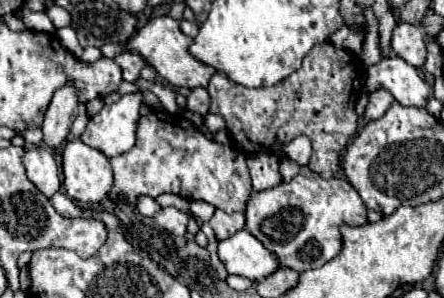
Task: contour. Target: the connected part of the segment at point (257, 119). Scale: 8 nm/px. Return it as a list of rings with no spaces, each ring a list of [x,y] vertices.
[[[330,42],[314,46],[300,70],[270,88],[234,84],[224,72],[216,72],[208,84],[210,112],[224,118],[234,148],[246,156],[260,154],[268,152],[274,142],[288,144],[296,136],[306,134],[312,140],[312,158],[308,166],[322,178],[332,178],[340,170],[342,150],[358,132],[360,118],[354,112],[354,104],[360,88],[362,76],[354,54]]]

